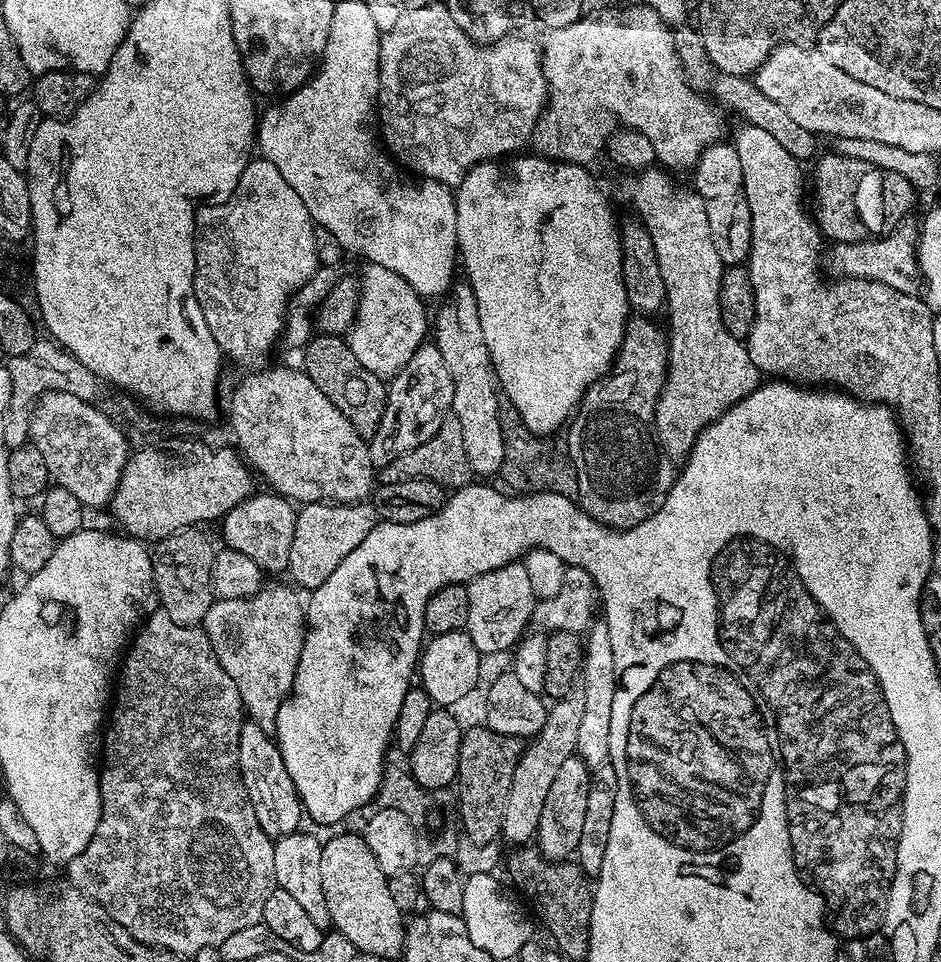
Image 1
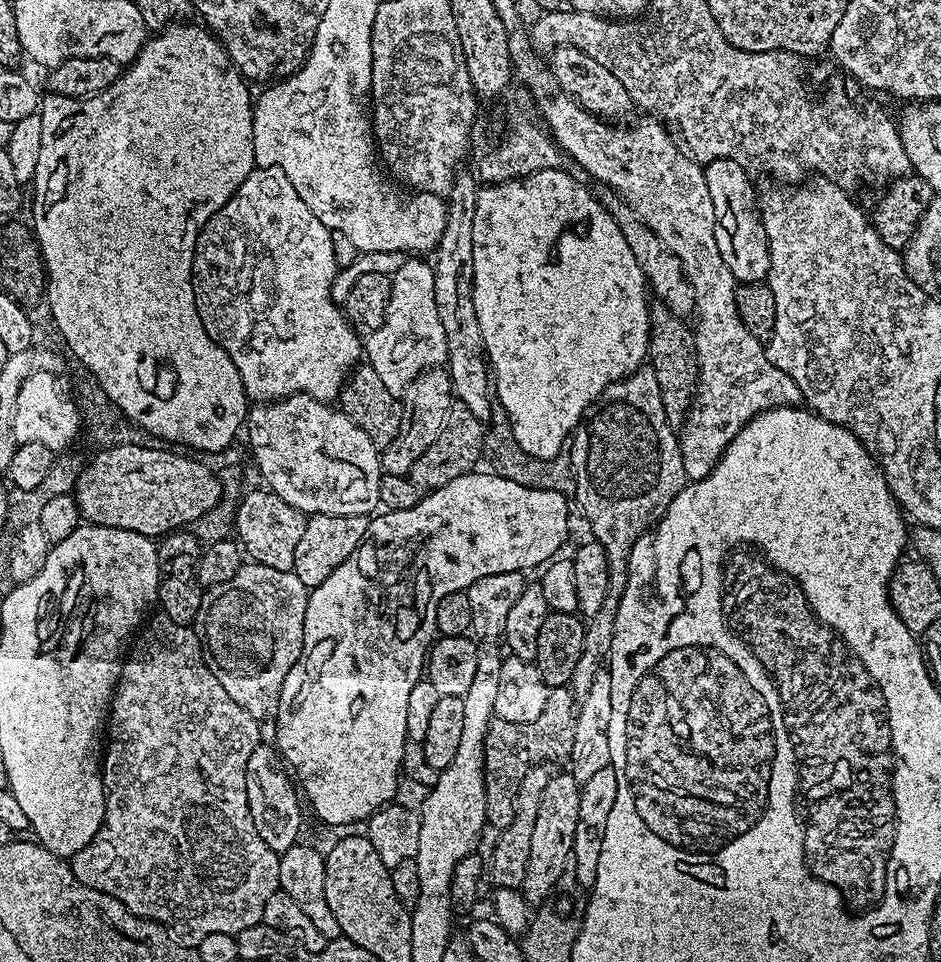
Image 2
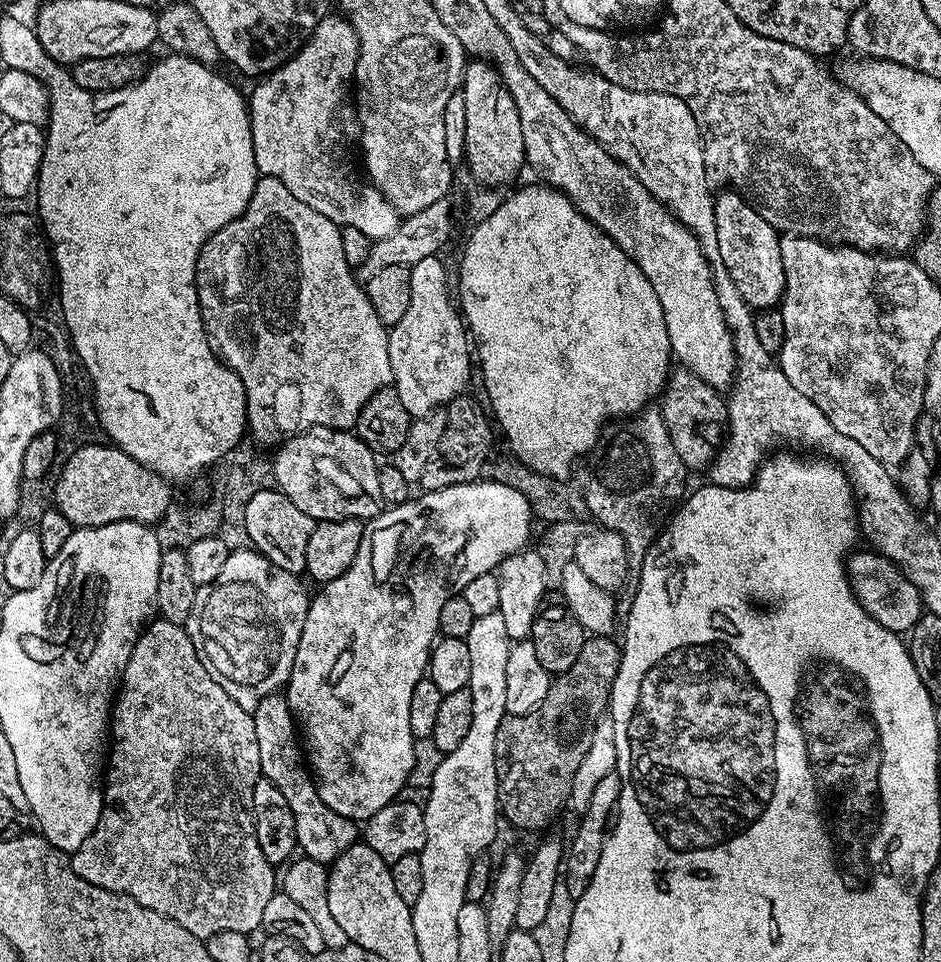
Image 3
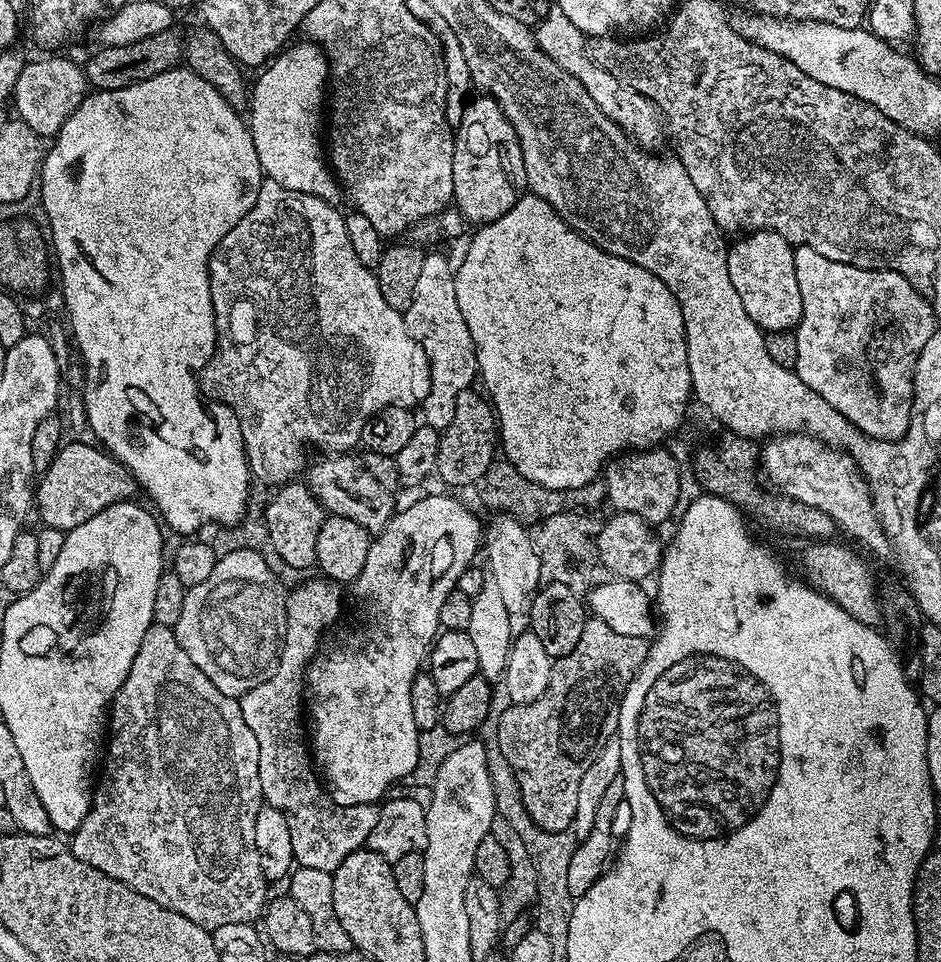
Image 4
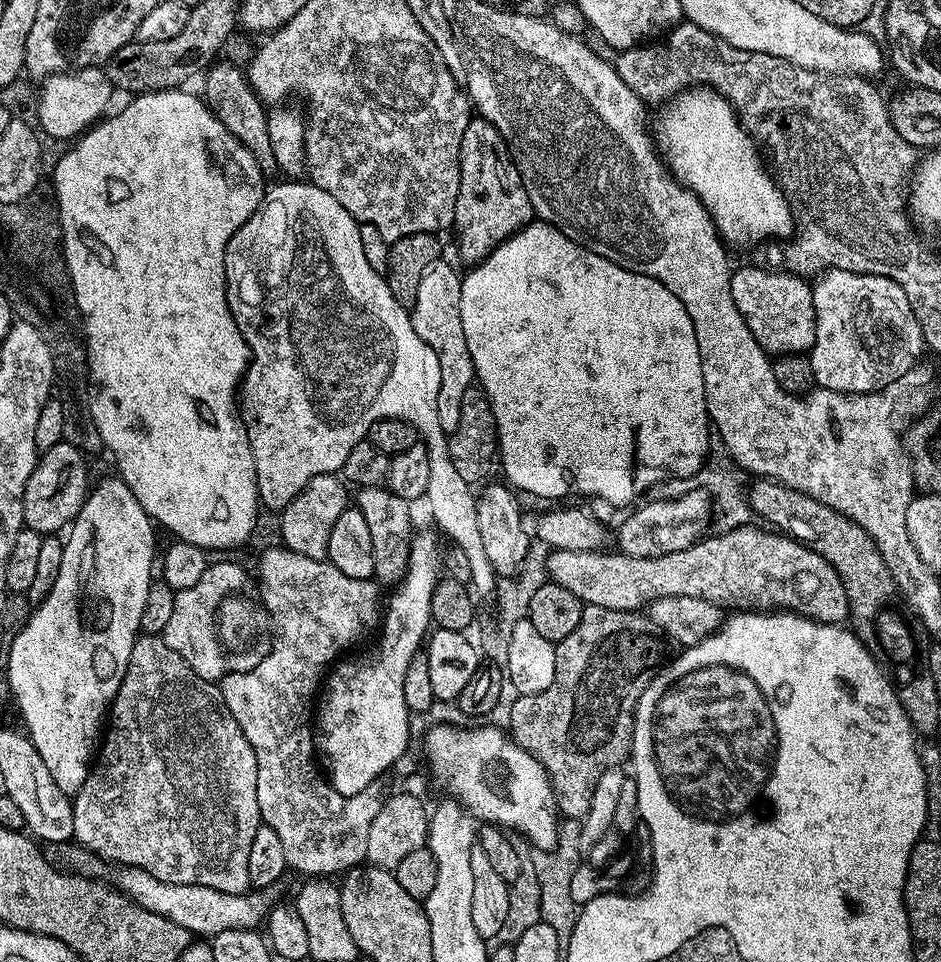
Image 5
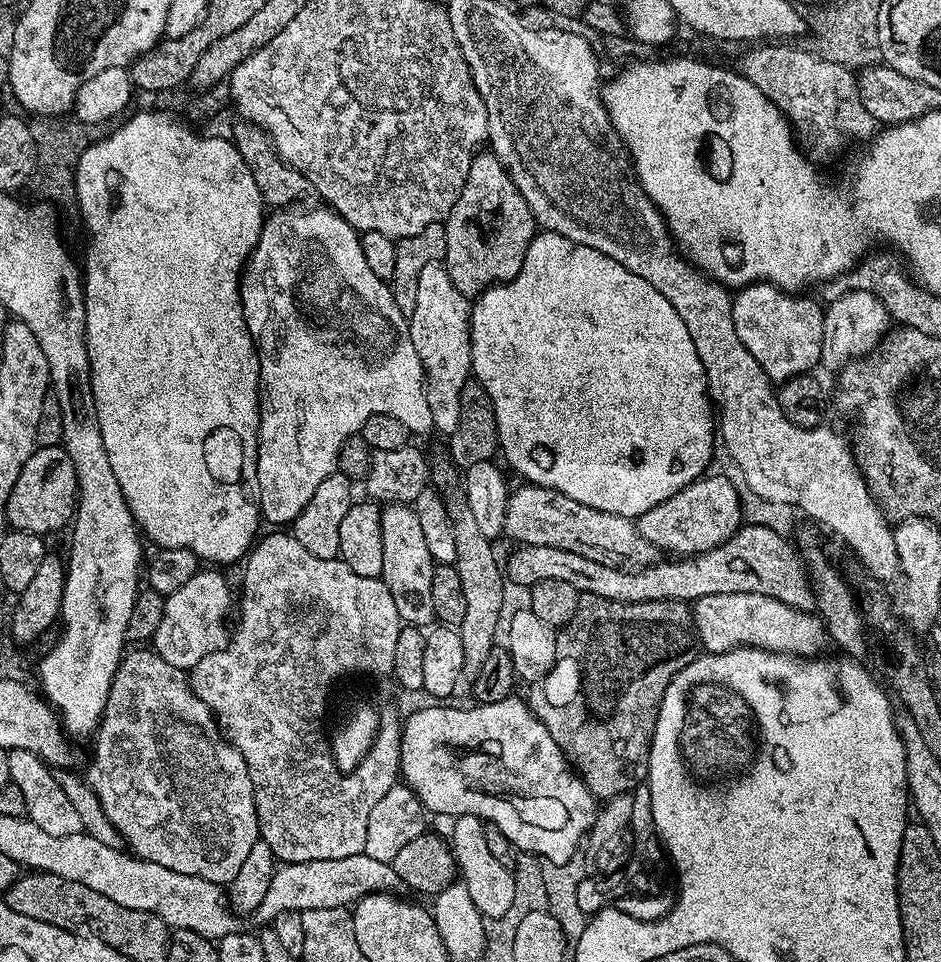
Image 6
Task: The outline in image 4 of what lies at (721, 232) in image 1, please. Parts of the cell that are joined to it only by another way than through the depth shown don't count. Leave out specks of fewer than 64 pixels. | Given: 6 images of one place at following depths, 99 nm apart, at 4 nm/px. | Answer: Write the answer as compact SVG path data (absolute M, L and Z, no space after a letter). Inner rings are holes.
M752 230L749 236L733 243L728 250L728 269L730 282L734 282L734 290L738 290L738 298L742 298L742 306L746 314L750 314L761 332L791 332L802 318L802 290L798 290L798 278L794 270L794 248L782 234L767 230Z

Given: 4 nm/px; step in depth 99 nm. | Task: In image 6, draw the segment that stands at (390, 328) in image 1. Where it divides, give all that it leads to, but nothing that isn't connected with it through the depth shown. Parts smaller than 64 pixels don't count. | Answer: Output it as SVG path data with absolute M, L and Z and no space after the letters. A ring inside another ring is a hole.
M437 262L426 266L418 277L418 302L414 306L408 326L414 350L418 350L418 358L424 367L424 385L426 386L426 402L430 402L430 418L432 427L445 437L453 436L458 430L460 421L460 399L462 386L466 386L472 376L472 325L470 323L470 300L462 295L458 286L450 282L450 274L443 263Z

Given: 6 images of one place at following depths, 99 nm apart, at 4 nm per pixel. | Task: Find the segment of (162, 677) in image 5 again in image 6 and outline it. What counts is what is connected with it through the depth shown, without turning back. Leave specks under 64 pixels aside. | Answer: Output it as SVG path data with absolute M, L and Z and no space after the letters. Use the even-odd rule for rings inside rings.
M136 646L133 648L136 648L133 652L132 649L125 651L120 657L120 665L114 674L114 682L110 686L110 694L104 707L104 716L94 733L96 757L93 758L88 772L86 771L88 785L100 800L106 818L110 818L110 822L120 833L123 843L125 845L128 843L127 847L141 860L158 862L158 866L166 866L166 870L178 870L178 874L194 874L198 878L206 878L215 884L227 886L231 884L234 874L242 870L242 862L246 862L250 849L260 839L260 823L256 813L256 799L250 770L240 751L220 731L220 725L216 723L216 718L206 706L206 702L202 702L202 698L198 698L192 692L189 673L185 669L170 666L170 662L157 656L151 647Z

